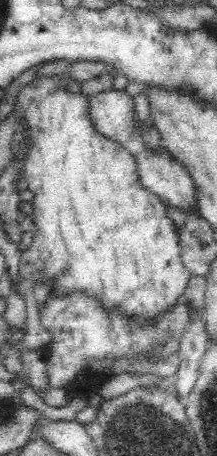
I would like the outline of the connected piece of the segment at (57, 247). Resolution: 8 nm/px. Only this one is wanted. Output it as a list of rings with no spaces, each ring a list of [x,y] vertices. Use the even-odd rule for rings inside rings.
[[[34,77],[16,104],[24,109],[22,117],[27,118],[27,126],[36,137],[23,174],[27,189],[34,194],[30,209],[36,228],[34,240],[21,252],[19,275],[24,284],[48,286],[51,302],[84,294],[107,316],[119,316],[137,324],[139,330],[146,330],[160,324],[183,301],[192,276],[180,256],[176,224],[166,216],[157,194],[142,184],[129,147],[98,134],[89,123],[87,97],[61,92],[60,79]]]

